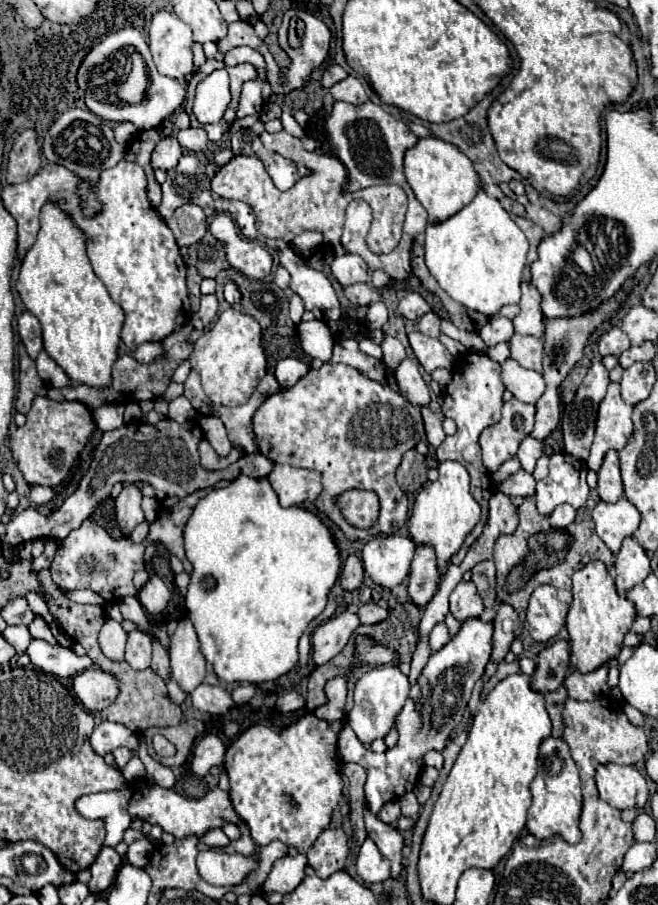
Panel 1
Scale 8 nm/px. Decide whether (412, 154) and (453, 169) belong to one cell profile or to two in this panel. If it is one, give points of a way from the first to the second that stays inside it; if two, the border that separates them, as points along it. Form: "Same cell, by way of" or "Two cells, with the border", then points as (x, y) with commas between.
Same cell, by way of (452, 173)

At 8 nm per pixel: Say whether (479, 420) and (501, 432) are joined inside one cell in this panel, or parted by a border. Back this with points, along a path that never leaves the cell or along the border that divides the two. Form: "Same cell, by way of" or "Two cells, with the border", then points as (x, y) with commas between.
Two cells, with the border (491, 472), (484, 467), (479, 438), (484, 429), (488, 429), (488, 427), (492, 427), (492, 425), (496, 425), (500, 421), (503, 402)

